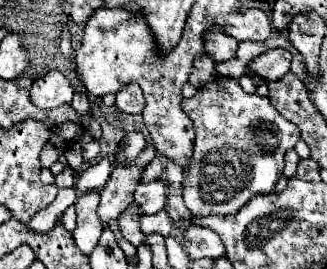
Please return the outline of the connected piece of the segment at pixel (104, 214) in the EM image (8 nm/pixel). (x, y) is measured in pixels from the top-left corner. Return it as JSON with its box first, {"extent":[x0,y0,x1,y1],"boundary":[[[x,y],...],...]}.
{"extent":[97,148,155,224],"boundary":[[[145,148],[143,154],[139,154],[139,158],[135,160],[137,164],[133,164],[131,168],[121,168],[119,164],[113,166],[111,178],[100,192],[97,213],[103,224],[107,224],[113,218],[119,218],[119,214],[127,210],[127,206],[133,202],[133,192],[139,182],[139,176],[147,166],[147,162],[151,162],[153,158],[155,158],[155,150]]]}

